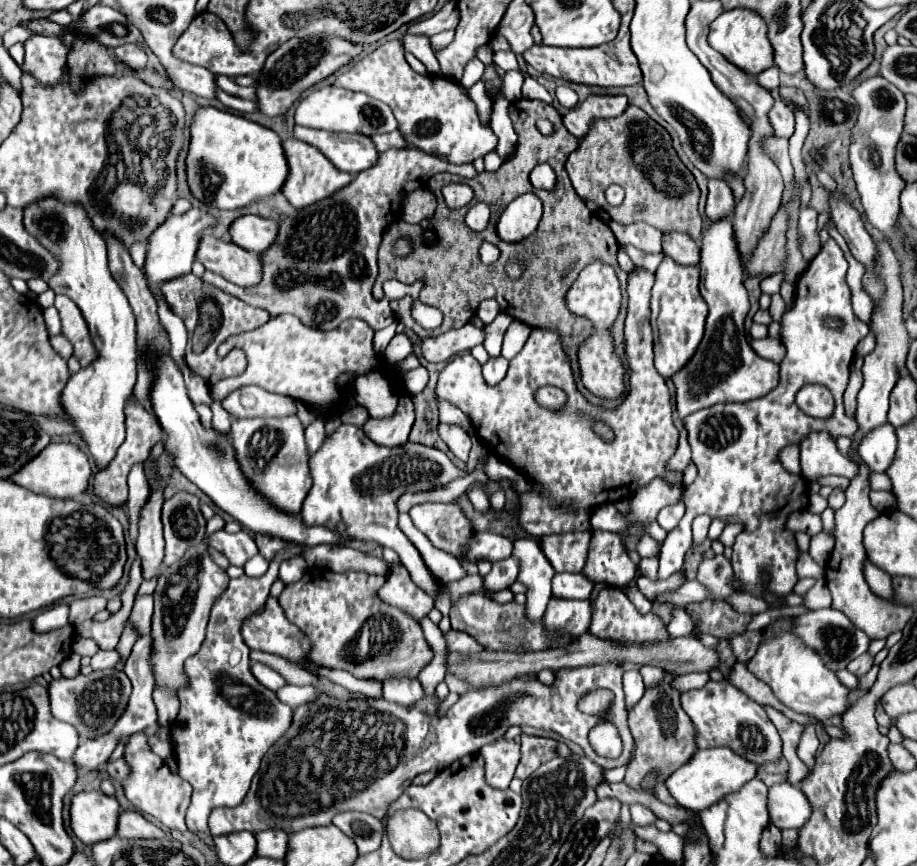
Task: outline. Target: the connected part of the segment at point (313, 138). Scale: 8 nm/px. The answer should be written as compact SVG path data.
M294 126L294 138L316 146L336 168L348 174L358 174L376 164L378 150L364 134L336 134Z

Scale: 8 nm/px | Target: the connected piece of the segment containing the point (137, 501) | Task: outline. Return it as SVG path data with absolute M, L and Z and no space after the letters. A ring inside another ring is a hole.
M135 464L128 476L128 520L129 533L133 544L136 544L138 537L138 522L140 518L141 507L145 503L149 488L143 470L143 464Z

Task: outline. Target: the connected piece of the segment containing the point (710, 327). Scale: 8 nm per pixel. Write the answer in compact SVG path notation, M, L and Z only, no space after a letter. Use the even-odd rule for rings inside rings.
M720 220L710 224L702 240L702 284L700 292L708 302L710 314L706 318L706 332L690 362L672 376L676 386L678 416L686 418L696 410L720 404L720 402L748 402L768 394L778 384L778 364L768 362L752 350L744 320L750 310L748 292L744 288L744 270L734 242L732 220Z

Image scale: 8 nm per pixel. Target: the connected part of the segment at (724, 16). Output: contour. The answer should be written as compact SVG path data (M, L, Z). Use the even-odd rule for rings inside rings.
M728 10L722 12L712 24L710 24L710 34L708 34L708 44L720 52L726 60L730 60L734 66L738 66L740 70L744 70L746 74L758 76L760 72L768 70L774 66L772 62L772 46L768 42L766 36L766 24L760 20L760 16L756 12L750 10Z

